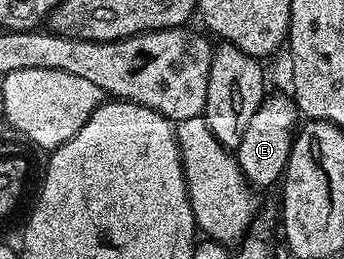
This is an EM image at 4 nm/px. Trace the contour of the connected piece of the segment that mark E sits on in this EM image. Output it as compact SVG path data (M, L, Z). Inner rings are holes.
M272 93L261 103L260 108L251 116L247 131L243 132L243 138L235 151L240 170L251 186L260 190L273 184L275 186L282 179L298 126L297 106L288 93Z

